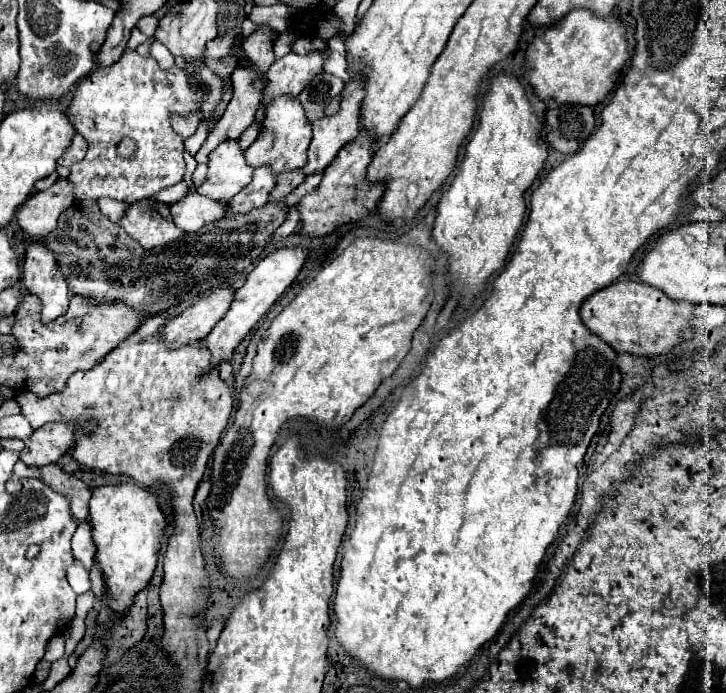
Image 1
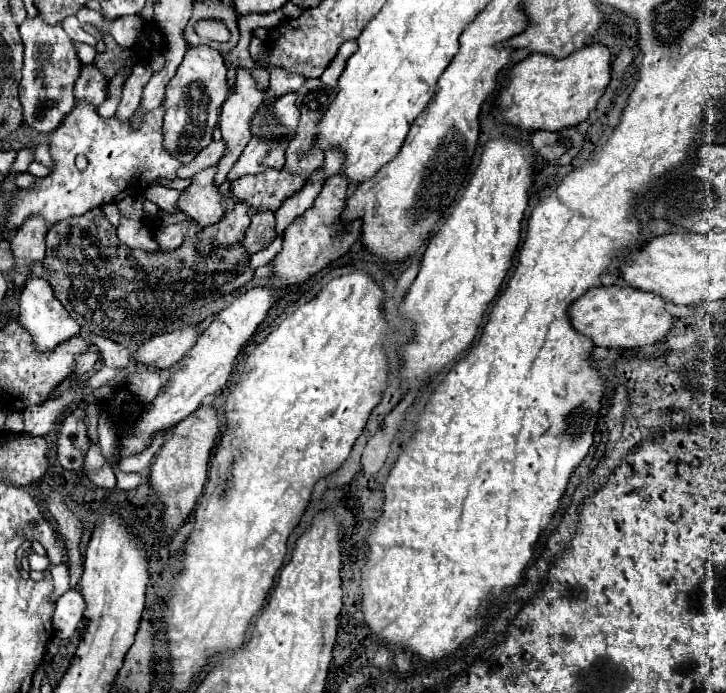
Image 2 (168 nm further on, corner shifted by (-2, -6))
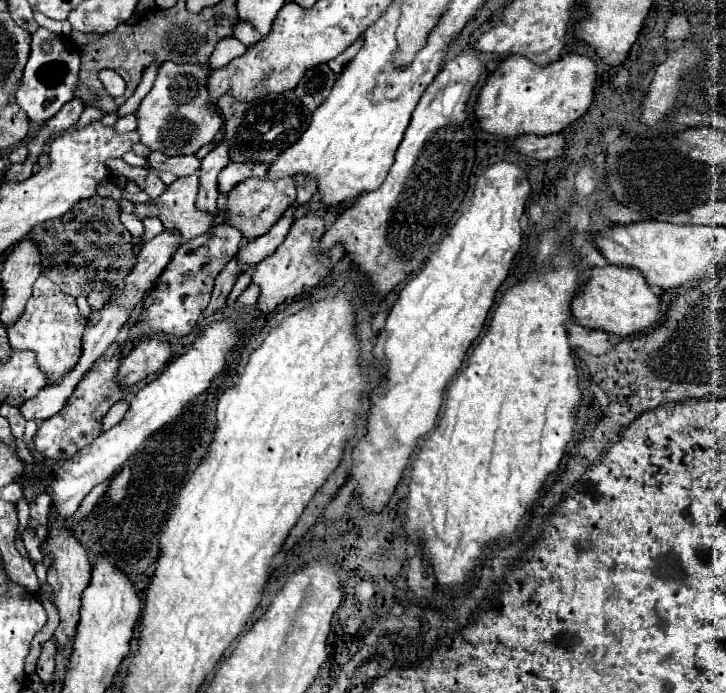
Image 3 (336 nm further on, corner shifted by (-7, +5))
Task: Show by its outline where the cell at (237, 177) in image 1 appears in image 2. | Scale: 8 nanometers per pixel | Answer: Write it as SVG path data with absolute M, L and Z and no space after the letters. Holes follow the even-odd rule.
M216 166L198 172L176 202L176 208L190 216L200 228L216 224L224 216L224 200L220 198L220 190L212 186L214 172Z

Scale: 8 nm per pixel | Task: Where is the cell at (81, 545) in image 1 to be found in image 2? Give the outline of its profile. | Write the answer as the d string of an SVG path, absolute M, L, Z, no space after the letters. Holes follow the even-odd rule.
M68 590L64 596L60 596L52 618L54 634L62 640L70 638L82 624L82 610L84 610L84 600L78 590Z

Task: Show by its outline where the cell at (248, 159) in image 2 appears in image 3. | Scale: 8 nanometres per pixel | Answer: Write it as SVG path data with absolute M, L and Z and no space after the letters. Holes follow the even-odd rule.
M229 163L219 173L219 191L229 193L237 183L249 179L249 177L265 177L269 173L269 163Z

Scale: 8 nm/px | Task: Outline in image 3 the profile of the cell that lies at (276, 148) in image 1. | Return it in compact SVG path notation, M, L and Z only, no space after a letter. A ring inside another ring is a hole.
M249 177L247 181L241 181L231 189L229 201L227 201L227 223L235 225L241 229L241 233L247 239L255 239L263 233L267 233L275 221L283 215L283 211L295 201L297 189L295 189L295 179L293 177L279 177L279 179L269 179L269 177Z

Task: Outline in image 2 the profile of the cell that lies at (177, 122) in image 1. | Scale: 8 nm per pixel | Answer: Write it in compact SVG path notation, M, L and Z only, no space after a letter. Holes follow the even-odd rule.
M198 46L198 48L188 48L184 62L178 66L174 78L166 86L166 96L162 100L162 106L166 108L164 112L164 122L162 122L162 136L164 136L164 150L172 154L176 160L182 164L188 164L200 150L204 150L212 142L212 132L218 124L220 108L228 96L228 86L226 86L226 66L224 58L220 52L216 52L210 46Z

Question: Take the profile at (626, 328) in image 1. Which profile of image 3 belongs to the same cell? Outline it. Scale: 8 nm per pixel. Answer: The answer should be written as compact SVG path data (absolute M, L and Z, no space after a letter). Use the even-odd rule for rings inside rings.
M591 267L585 271L585 281L571 301L575 321L587 329L601 329L615 335L633 335L653 327L661 319L661 301L651 293L645 277L629 267Z

